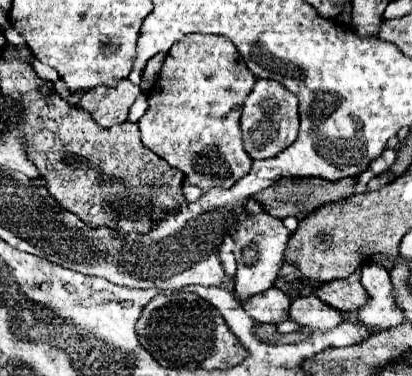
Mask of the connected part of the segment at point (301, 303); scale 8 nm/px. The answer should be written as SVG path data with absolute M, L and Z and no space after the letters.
M314 294L298 296L290 306L290 316L308 328L332 328L342 322L342 314L334 312L330 304L322 304Z

